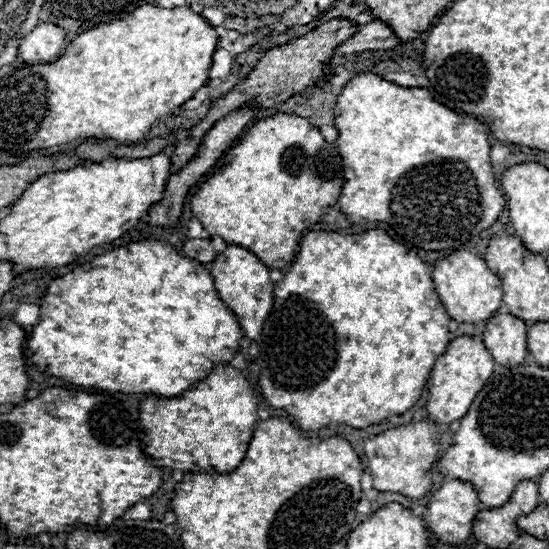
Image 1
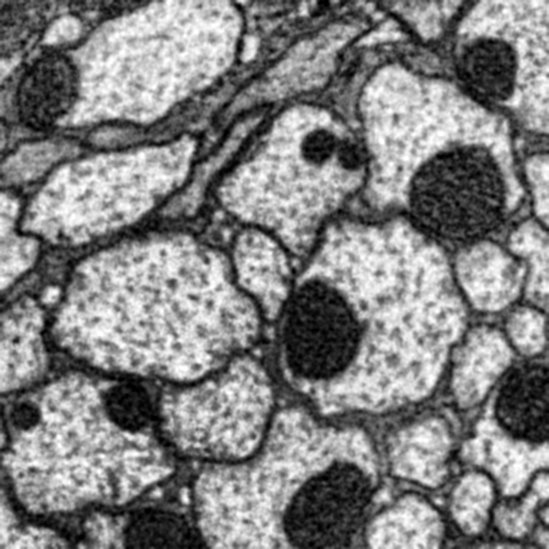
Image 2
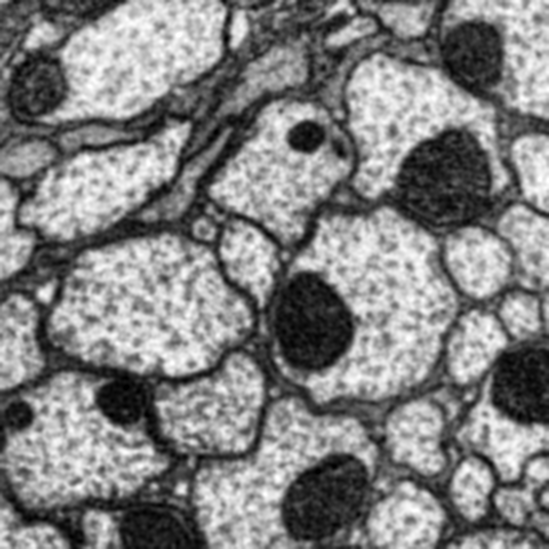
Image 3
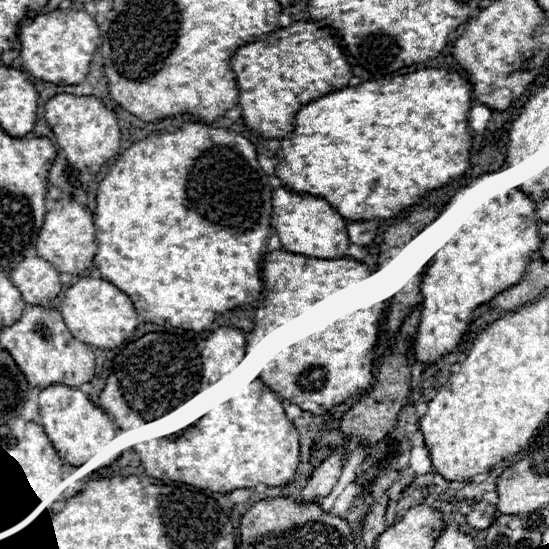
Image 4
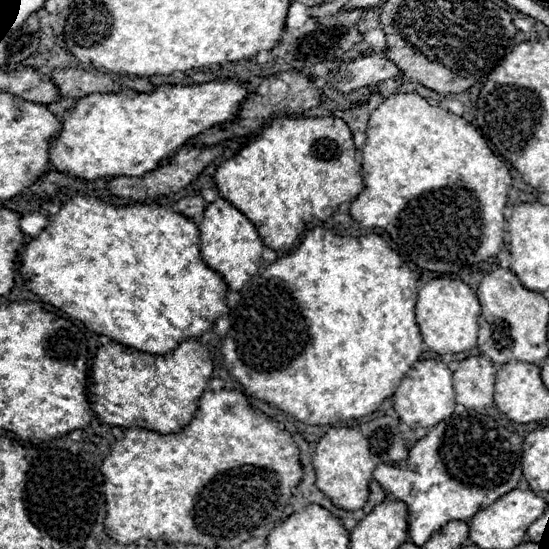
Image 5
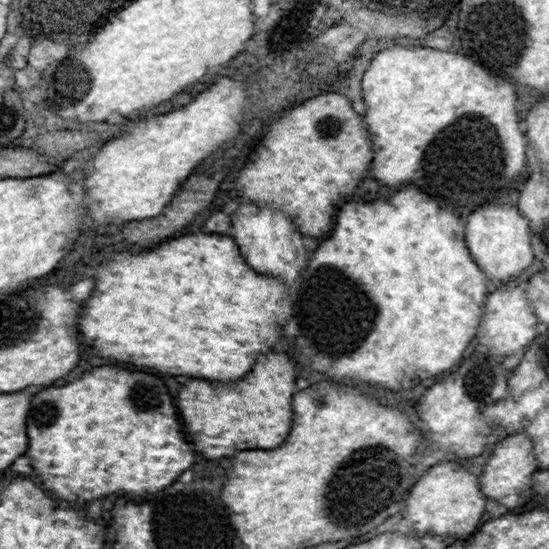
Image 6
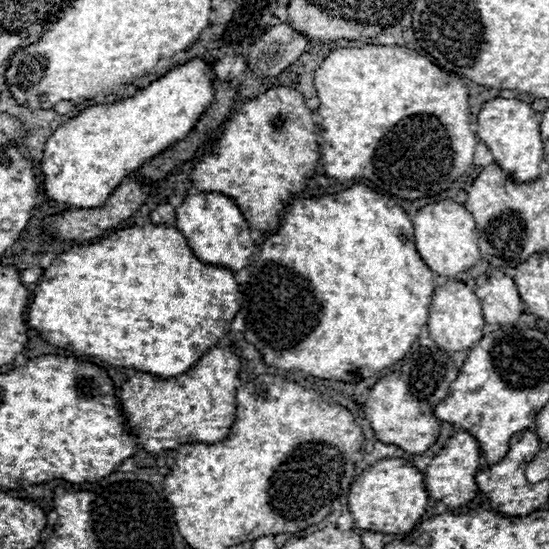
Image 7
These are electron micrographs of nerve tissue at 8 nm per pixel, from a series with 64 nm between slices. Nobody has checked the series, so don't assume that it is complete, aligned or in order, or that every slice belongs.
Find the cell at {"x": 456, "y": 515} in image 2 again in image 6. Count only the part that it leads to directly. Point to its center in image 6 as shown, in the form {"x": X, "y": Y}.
{"x": 508, "y": 479}

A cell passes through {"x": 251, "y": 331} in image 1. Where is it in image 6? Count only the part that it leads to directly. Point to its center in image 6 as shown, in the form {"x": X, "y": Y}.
{"x": 269, "y": 243}

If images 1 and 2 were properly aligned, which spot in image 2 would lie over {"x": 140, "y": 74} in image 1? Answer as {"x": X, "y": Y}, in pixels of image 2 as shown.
{"x": 164, "y": 60}

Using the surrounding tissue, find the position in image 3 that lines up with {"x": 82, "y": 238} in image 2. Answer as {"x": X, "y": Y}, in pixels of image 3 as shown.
{"x": 69, "y": 237}

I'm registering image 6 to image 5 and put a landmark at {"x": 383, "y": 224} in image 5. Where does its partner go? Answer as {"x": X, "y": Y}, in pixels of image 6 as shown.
{"x": 407, "y": 179}

